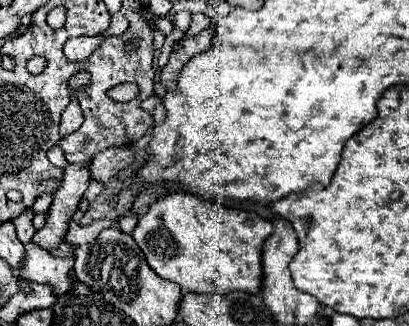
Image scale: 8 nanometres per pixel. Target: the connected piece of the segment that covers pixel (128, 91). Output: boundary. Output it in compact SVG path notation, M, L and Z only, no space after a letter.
M132 83L119 84L108 91L108 96L118 102L128 102L137 95L138 87Z

